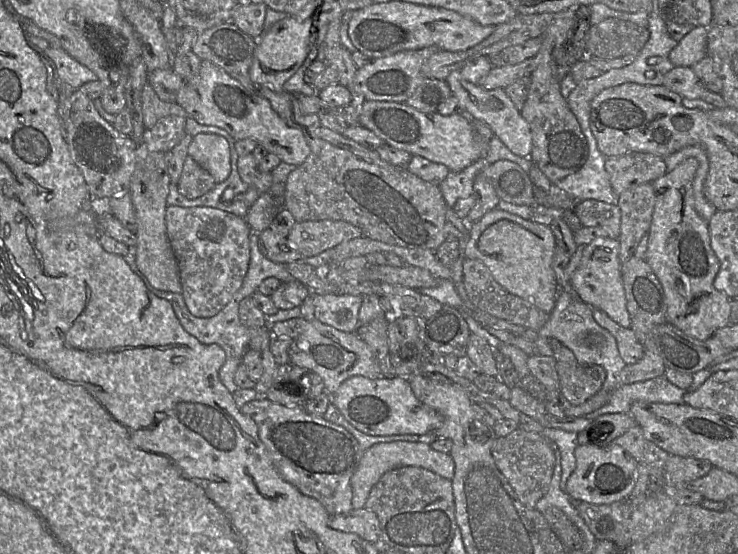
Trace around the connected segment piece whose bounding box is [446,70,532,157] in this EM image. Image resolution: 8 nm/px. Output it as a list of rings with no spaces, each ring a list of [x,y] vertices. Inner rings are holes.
[[[460,70],[452,71],[446,78],[452,96],[459,101],[463,113],[471,120],[480,120],[487,124],[493,134],[497,136],[514,154],[529,157],[532,151],[532,135],[528,122],[507,96],[504,89],[486,90],[480,85],[465,80]]]

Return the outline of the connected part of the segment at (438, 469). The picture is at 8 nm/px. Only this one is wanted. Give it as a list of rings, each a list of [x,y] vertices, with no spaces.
[[[409,441],[374,444],[364,452],[351,478],[352,508],[355,510],[365,506],[371,489],[386,472],[406,466],[421,467],[449,480],[452,480],[455,472],[455,464],[450,454],[436,451],[429,444]]]

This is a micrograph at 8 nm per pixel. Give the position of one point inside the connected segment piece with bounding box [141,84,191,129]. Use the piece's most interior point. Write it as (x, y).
(153, 108)

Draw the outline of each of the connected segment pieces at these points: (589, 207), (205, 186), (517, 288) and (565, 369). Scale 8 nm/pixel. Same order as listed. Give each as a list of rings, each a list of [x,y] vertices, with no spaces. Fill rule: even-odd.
[[[595,199],[581,201],[574,208],[584,227],[602,227],[612,231],[611,239],[618,239],[621,232],[621,210],[618,205]]]
[[[187,155],[177,183],[179,193],[188,199],[194,199],[207,193],[215,185],[213,176]]]
[[[496,208],[471,224],[464,256],[480,260],[506,291],[550,314],[559,294],[553,270],[555,247],[550,226]]]
[[[566,362],[556,363],[560,391],[573,405],[580,405],[594,396],[606,379],[606,371],[600,365],[582,366]]]

